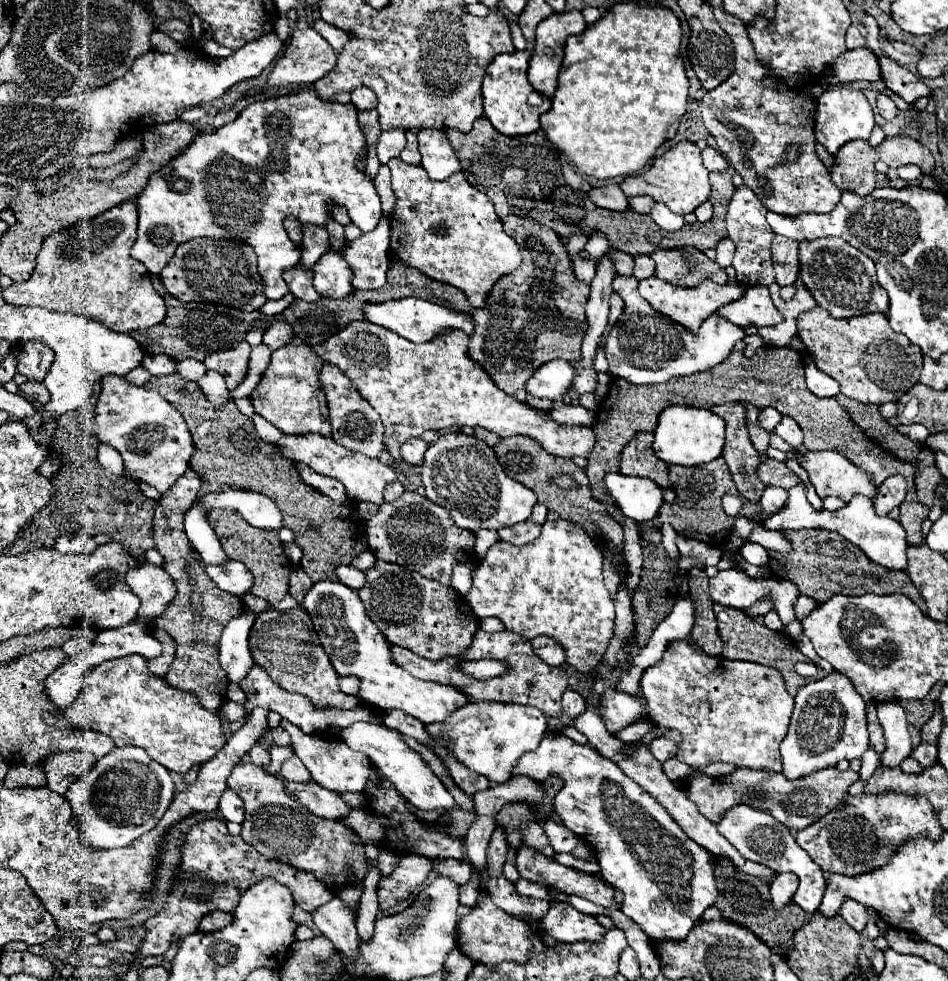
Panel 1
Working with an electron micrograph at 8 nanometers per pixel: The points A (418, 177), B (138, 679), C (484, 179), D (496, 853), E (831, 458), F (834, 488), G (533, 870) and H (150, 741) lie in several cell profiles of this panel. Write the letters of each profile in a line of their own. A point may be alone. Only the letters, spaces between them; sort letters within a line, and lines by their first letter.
A
B H
C
D
E F
G

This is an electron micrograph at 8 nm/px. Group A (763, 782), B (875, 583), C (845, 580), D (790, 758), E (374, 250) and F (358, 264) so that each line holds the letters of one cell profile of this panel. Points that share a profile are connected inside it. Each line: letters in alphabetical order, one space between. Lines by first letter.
A
B C
D
E F

